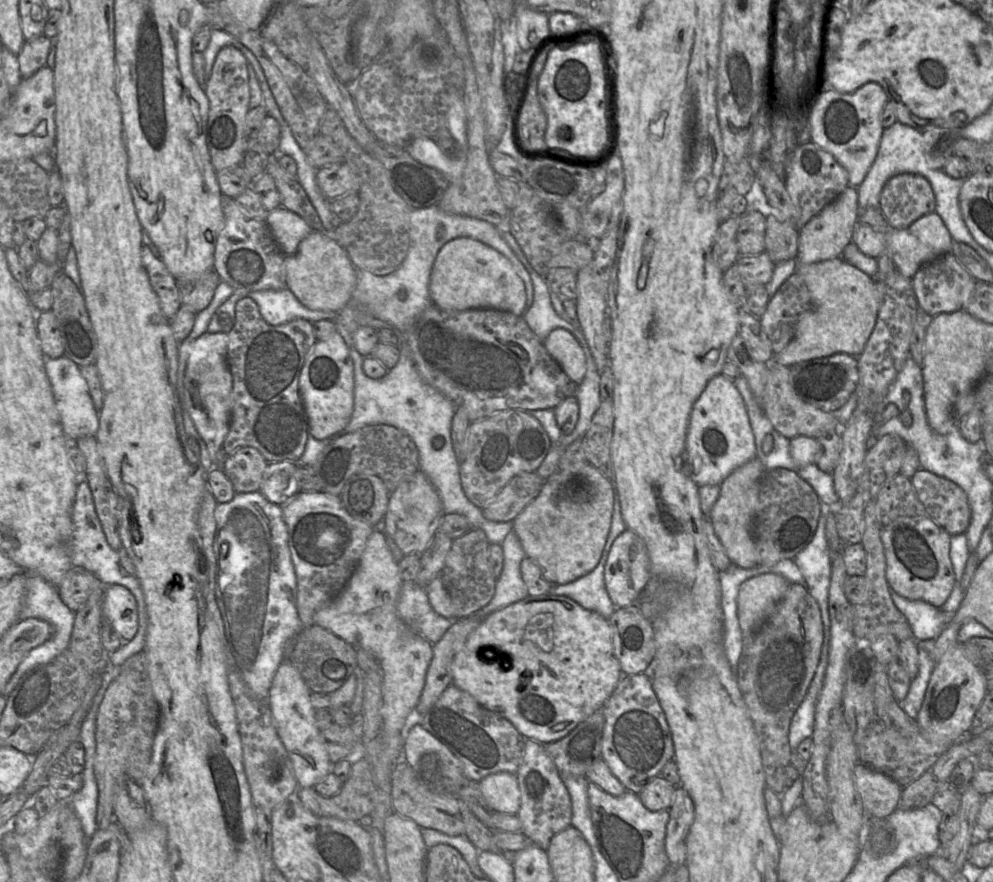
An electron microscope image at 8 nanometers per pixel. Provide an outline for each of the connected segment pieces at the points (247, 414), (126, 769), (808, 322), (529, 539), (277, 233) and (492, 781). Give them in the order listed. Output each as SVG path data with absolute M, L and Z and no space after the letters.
M244 297L236 303L235 316L234 326L228 333L227 344L227 365L232 376L231 420L229 431L222 445L222 450L225 454L229 455L240 447L252 447L258 450L268 463L300 462L310 434L299 389L299 376L307 356L317 341L313 332L313 323L299 318L281 325L270 325L263 319L257 304L250 297Z
M142 650L121 664L119 674L109 684L96 716L94 776L98 787L98 829L107 829L115 821L115 798L126 780L133 779L140 786L143 784L159 717L160 707L153 695L147 658Z
M842 257L810 264L797 262L796 272L803 277L808 287L812 307L800 315L793 339L784 350L774 354L776 361L790 366L836 353L860 356L878 317L875 280Z
M589 462L575 463L571 468L557 470L544 480L538 495L512 521L512 530L519 538L526 556L540 566L547 581L552 584L569 583L586 575L599 563L611 526L614 498L612 480L607 479Z
M283 206L267 212L265 222L285 255L294 254L301 241L312 231L303 218Z
M498 772L479 782L482 795L496 812L517 814L520 807L520 791L514 773Z

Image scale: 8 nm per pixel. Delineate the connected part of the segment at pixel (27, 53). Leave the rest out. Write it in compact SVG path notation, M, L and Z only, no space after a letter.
M44 35L25 41L17 55L22 79L29 78L40 68L46 66L47 57L53 40Z

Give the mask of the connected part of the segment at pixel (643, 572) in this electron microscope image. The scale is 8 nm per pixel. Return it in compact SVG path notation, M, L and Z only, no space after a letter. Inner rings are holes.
M627 528L614 540L604 568L605 586L616 608L637 603L650 578L647 548L643 540Z

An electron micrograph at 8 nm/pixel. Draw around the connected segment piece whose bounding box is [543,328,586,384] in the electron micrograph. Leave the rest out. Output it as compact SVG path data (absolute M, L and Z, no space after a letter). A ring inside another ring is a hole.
M563 328L552 330L543 345L565 374L576 384L581 383L586 372L586 360L576 338Z

